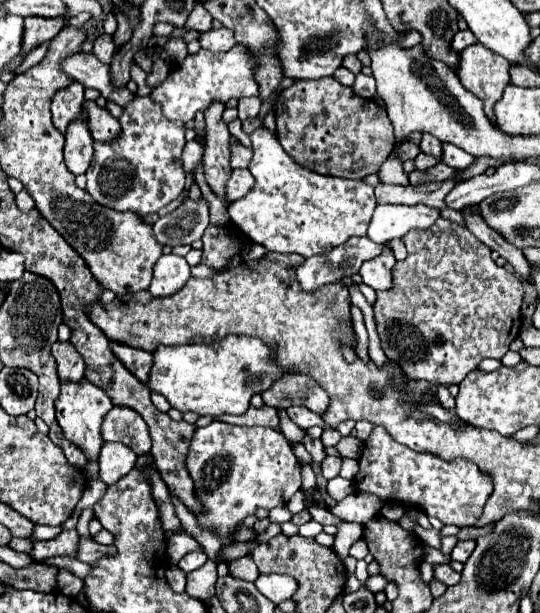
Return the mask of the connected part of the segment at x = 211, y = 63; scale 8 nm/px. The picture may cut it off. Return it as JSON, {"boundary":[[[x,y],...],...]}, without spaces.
{"boundary":[[[236,44],[230,52],[214,54],[208,50],[198,50],[196,54],[188,54],[184,62],[174,64],[168,78],[156,86],[150,98],[162,106],[162,114],[168,120],[190,122],[198,110],[206,110],[214,100],[228,102],[230,98],[242,96],[258,96],[258,84],[254,80],[252,62],[244,46]]]}

